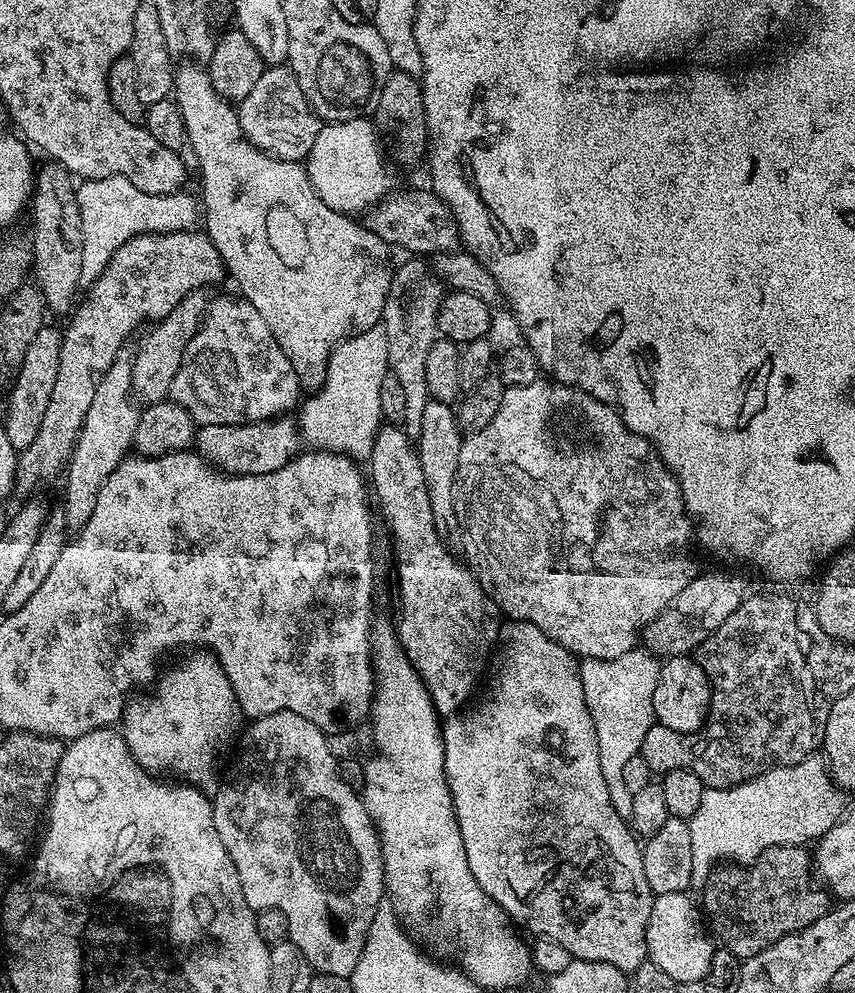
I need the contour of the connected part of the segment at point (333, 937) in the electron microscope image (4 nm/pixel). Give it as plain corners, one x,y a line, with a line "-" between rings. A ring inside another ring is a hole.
275,712
265,716
255,717
252,724
243,729
242,739
238,744
241,756
232,764
228,777
223,777
211,797
212,813
214,814
214,830
218,830
218,838
222,838
222,846
226,846
226,854
230,854
230,862
234,862
234,870
238,870
238,882
242,882
242,894
248,905
254,910
273,908
286,916
288,923
287,939
291,940
298,950
310,962
310,966
319,974
334,974
335,976
351,977
354,966
358,966
358,958
362,954
362,946
366,942
366,934
370,930
370,922
374,922
374,914
380,909
385,899
384,863
380,857
380,838
376,834
376,826
364,809
364,801
358,795
357,789
346,786
342,782
337,757
332,757
328,749
325,733
314,726
314,722
306,722
302,714

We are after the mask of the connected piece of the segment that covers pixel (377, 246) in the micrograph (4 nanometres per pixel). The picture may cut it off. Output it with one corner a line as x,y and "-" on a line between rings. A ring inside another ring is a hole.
196,62
181,64
184,65
181,68
179,65
174,72
174,99
176,105
182,110
182,118
186,122
190,152
192,148
193,154
196,155
196,164
200,167
200,184
204,187
202,224
204,220
205,225
203,224
203,227
223,258
230,280
232,276
233,282
240,287
238,289
239,295
248,300
250,306
254,306
254,310
258,310
258,314
262,314
266,326
270,326
270,334
274,334
274,342
278,342
278,346
282,346
282,354
286,354
286,358
290,358
290,366
294,366
294,374
300,379
301,389
319,390
324,385
326,366
332,351
348,337
357,336
358,333
377,327
381,323
384,315
384,299
390,290
394,271
394,263
392,264
391,258
388,257
389,245
385,244
382,238
378,238
378,234
371,232
361,221
359,224
356,221
359,219
330,210
330,206
326,206
326,202
322,202
322,198
318,198
308,177
307,167
303,163
271,156
269,152
263,152
261,148
250,143
240,125
239,111
234,107
233,101
222,98
222,94
218,94
218,90
214,90
207,67

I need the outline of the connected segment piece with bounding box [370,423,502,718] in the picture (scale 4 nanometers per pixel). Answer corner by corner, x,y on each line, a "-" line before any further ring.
385,423
380,427
378,434
374,438
374,446
372,447
372,455
370,457
370,465
371,464
372,476
370,472
370,488
374,493
375,503
377,500
377,502
380,503
381,510
384,511
384,520
388,523
389,534
392,535
392,560
396,563
396,620
394,619
396,637
400,640
400,645
404,647
404,653
408,655
408,661
410,661
416,668
416,671
420,673
422,682
430,694
432,704
436,708
437,713
444,718
454,716
473,699
474,693
477,691
476,679
479,678
480,671
482,671
483,668
485,671
485,669
489,667
490,657
493,655
494,649
500,639
502,613
500,609
497,608
495,602
484,592
482,585
476,581
476,577
472,575
472,570
468,567
467,563
461,562
459,559
456,561
455,558
448,553
451,552
449,545
445,544
442,538
438,538
438,530
434,530
434,513
430,510
430,494
426,494
426,478
422,474
422,466
416,453
416,447
409,436
405,434
403,427
389,423

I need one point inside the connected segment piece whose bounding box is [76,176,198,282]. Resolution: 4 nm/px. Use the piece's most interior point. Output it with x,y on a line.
113,210

